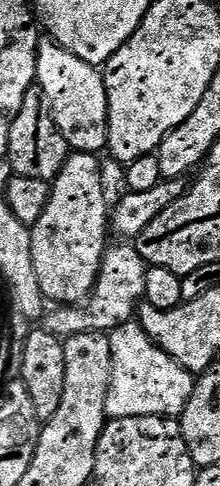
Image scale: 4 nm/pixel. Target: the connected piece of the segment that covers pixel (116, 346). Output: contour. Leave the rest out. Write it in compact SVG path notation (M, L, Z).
M136 320L123 323L108 334L111 343L111 387L107 391L105 416L180 418L193 394L194 374L163 351Z

